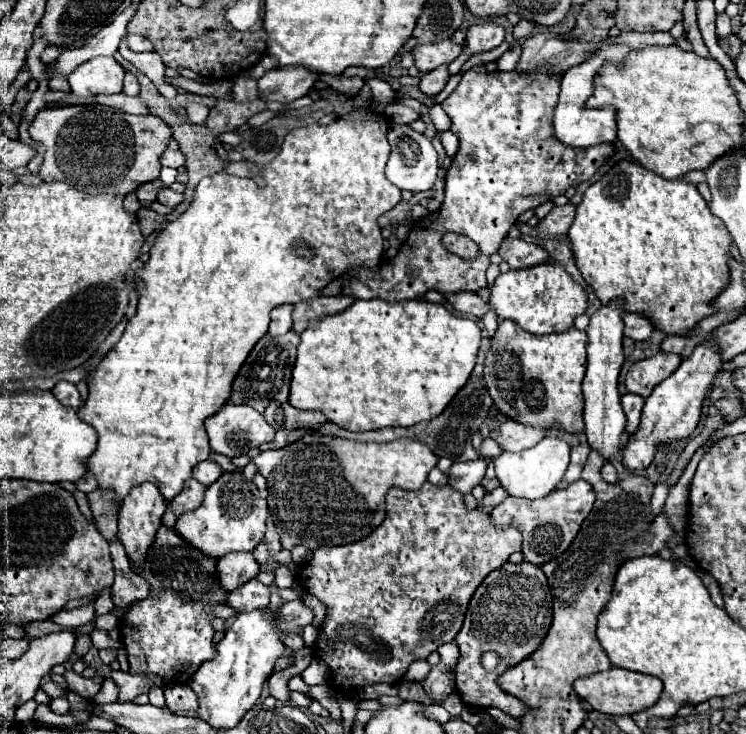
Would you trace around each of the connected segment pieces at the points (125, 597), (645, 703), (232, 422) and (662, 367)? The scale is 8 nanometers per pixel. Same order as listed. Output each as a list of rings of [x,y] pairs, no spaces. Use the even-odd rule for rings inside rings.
[[[120,541],[110,543],[110,553],[116,569],[116,579],[112,583],[112,601],[116,607],[128,607],[140,599],[148,599],[150,593],[150,583],[142,577],[136,575],[130,567],[130,561],[124,553],[124,547]]]
[[[612,667],[602,673],[594,673],[590,677],[582,677],[574,681],[574,691],[586,699],[596,711],[600,713],[610,713],[610,715],[634,715],[640,711],[650,709],[652,705],[658,703],[660,693],[662,693],[662,681],[652,675],[628,671],[628,669],[618,669]]]
[[[224,405],[216,415],[206,421],[210,447],[224,457],[238,457],[252,447],[270,443],[274,429],[264,421],[264,415],[252,407]]]
[[[658,351],[654,357],[636,363],[636,371],[640,375],[632,377],[632,373],[628,373],[626,389],[646,399],[660,381],[664,381],[678,369],[678,365],[680,365],[680,355]]]

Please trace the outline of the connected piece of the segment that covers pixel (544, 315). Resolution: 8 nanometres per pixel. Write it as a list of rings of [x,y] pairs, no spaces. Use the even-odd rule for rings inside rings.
[[[544,263],[530,269],[500,273],[490,287],[490,307],[496,311],[498,321],[514,321],[528,333],[548,335],[564,333],[574,325],[574,319],[586,313],[586,293],[558,263]]]

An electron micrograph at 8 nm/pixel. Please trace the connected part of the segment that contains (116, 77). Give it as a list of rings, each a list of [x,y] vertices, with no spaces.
[[[94,57],[82,63],[68,77],[70,89],[78,97],[92,97],[102,93],[120,93],[124,69],[114,57]]]

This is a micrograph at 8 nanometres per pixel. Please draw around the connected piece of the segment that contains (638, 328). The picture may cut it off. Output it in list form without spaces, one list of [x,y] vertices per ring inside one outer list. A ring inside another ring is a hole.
[[[624,313],[622,321],[624,321],[624,335],[634,341],[646,341],[654,331],[652,323],[638,313]]]

